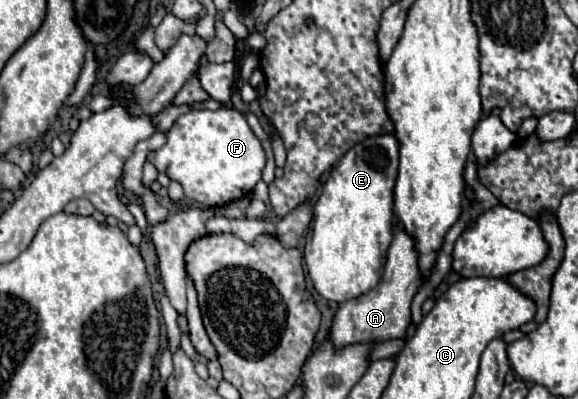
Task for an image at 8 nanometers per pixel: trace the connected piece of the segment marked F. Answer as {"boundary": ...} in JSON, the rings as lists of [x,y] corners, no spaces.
{"boundary":[[[220,106],[218,110],[190,110],[182,114],[168,130],[166,144],[150,152],[148,160],[182,184],[190,202],[208,208],[224,206],[250,194],[266,166],[266,152],[244,114],[236,108]]]}

